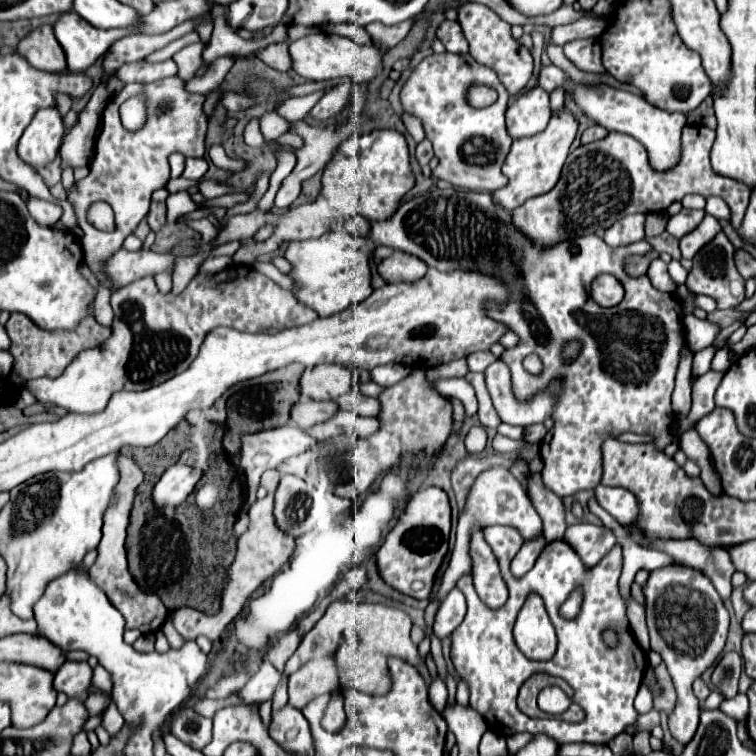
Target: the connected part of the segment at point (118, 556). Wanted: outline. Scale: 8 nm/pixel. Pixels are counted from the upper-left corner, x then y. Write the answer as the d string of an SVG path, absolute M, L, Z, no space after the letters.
M119 454L117 466L119 466L119 482L117 482L113 498L103 514L103 528L101 528L103 536L101 536L99 546L97 546L97 560L89 568L89 576L93 578L93 582L97 582L97 586L101 586L101 590L105 590L111 604L123 614L123 618L127 622L125 624L127 630L137 628L143 634L151 634L151 632L157 632L161 628L161 624L165 622L167 610L165 610L161 598L157 598L157 594L145 594L133 582L133 576L127 570L127 556L125 556L125 530L129 524L129 512L133 506L135 490L143 482L143 472L137 468L137 464L131 458L127 458L123 454Z

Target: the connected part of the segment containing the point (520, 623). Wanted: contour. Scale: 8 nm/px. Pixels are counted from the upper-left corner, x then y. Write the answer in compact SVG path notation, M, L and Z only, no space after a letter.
M531 594L521 608L515 622L515 642L519 650L531 660L549 660L557 648L555 628L545 612L543 600Z

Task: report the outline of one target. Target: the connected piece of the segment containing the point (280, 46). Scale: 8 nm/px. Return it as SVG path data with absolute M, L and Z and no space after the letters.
M273 42L265 48L259 48L255 52L255 56L261 62L265 62L267 66L285 72L285 70L291 70L291 56L289 56L287 48L289 48L289 42Z

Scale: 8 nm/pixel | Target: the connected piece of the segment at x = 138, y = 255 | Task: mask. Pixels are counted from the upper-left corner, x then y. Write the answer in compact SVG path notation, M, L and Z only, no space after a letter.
M125 248L117 250L109 262L105 262L105 276L111 280L113 290L129 286L143 276L155 276L167 268L173 268L175 256L173 254L157 254L151 250L127 252Z

